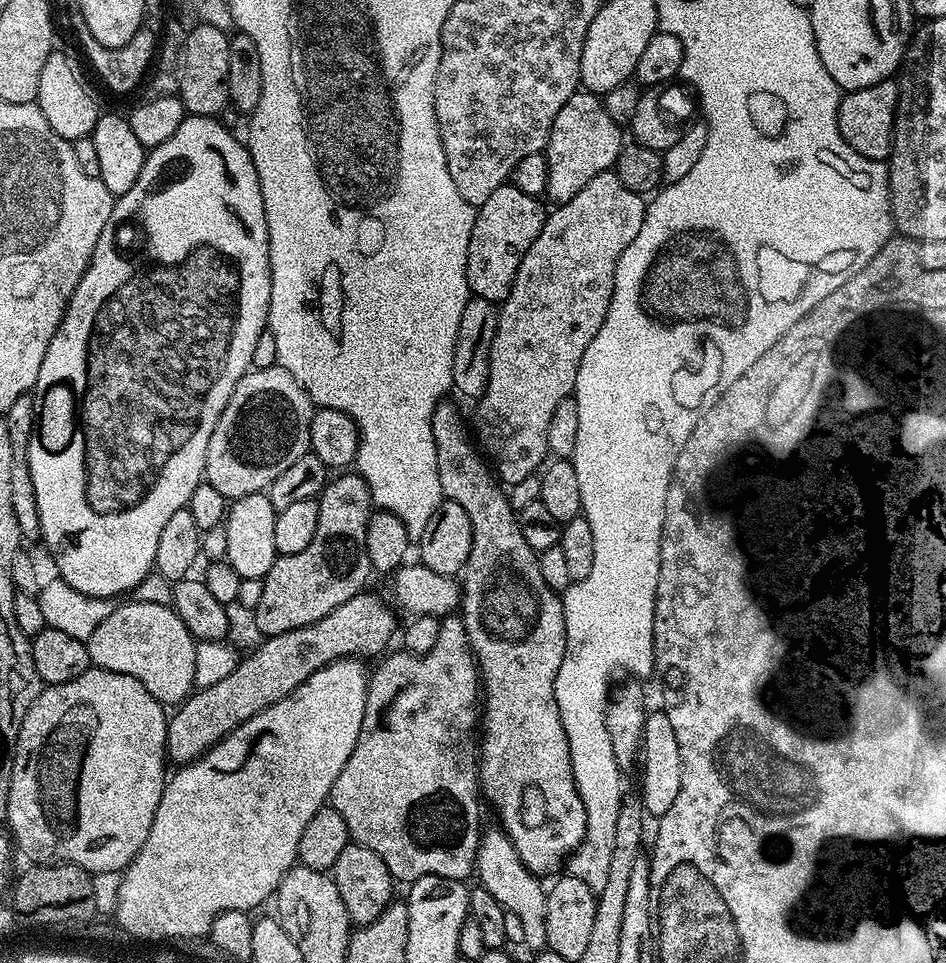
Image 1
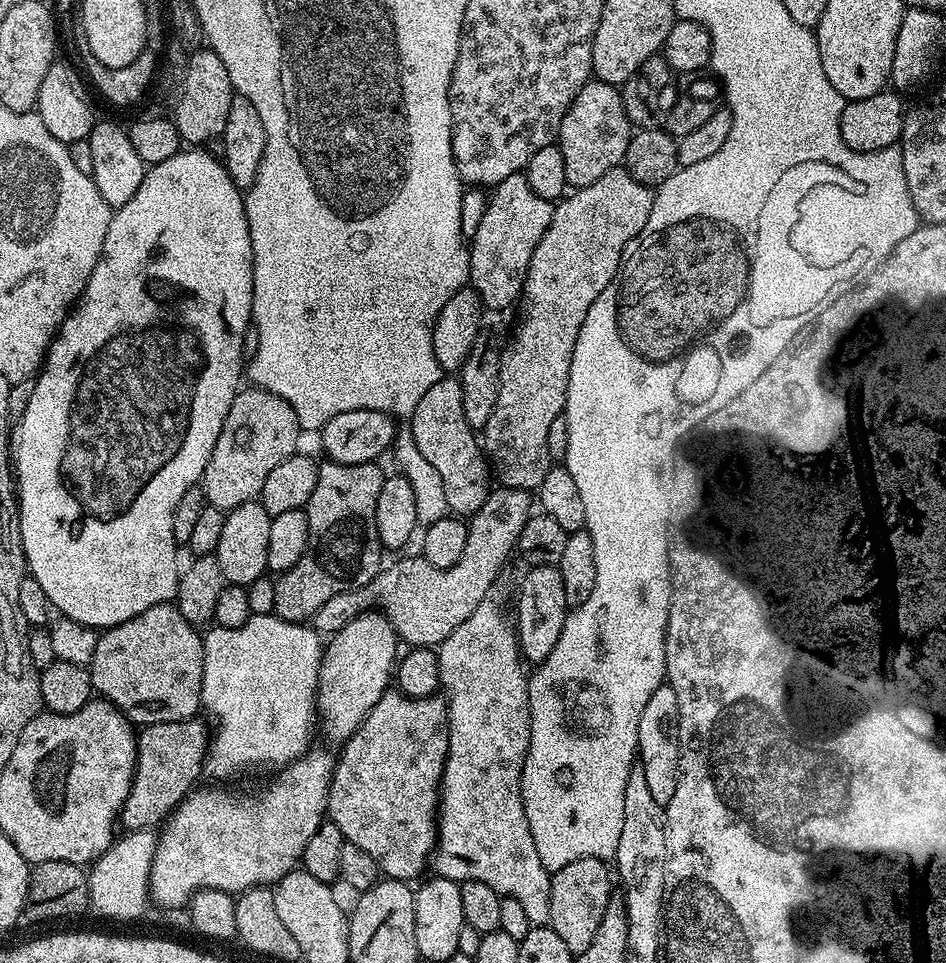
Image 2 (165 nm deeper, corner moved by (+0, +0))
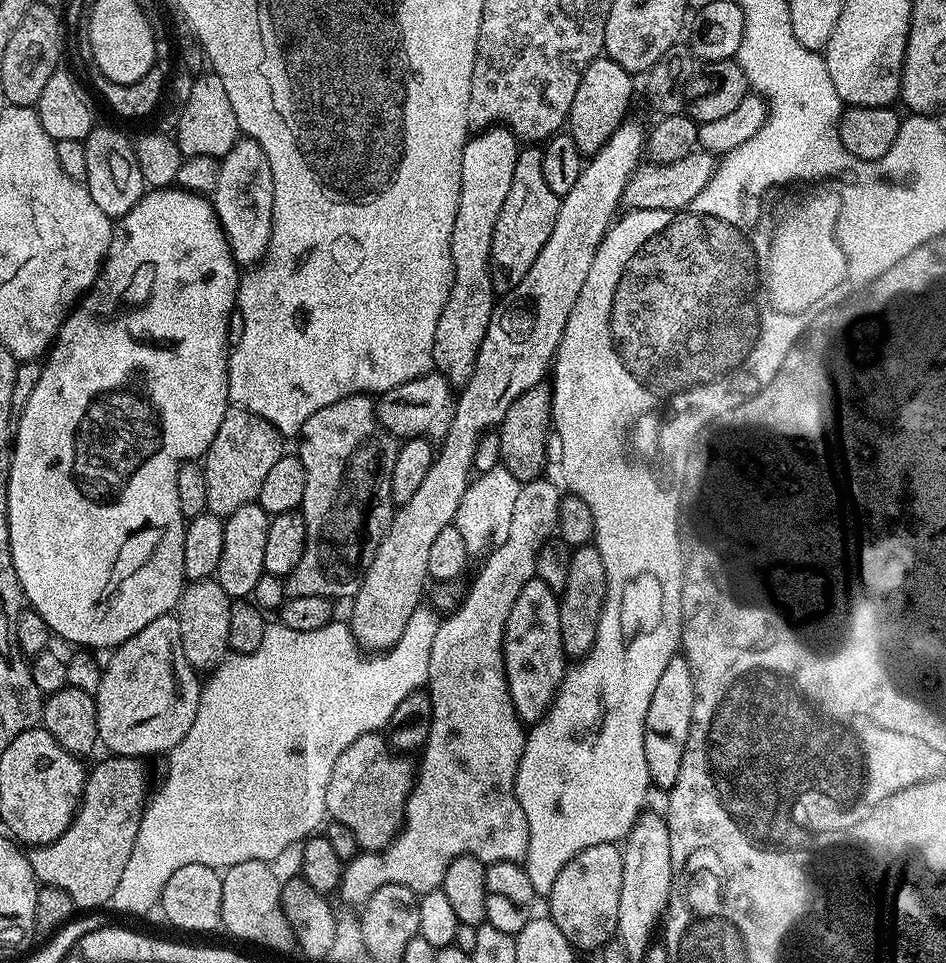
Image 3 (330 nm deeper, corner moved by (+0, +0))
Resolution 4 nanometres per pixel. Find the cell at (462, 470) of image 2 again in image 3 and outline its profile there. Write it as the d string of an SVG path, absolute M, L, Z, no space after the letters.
M492 126L469 139L460 159L458 210L454 214L454 230L450 234L454 282L450 298L446 298L446 306L438 318L432 347L433 365L452 382L467 381L470 372L466 366L475 364L492 317L494 293L488 273L488 259L494 226L498 222L502 202L506 202L510 178L514 178L517 151L517 137L503 126Z

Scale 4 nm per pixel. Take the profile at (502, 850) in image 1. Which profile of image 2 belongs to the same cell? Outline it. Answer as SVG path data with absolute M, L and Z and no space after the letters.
M493 586L488 591L488 597L480 603L478 610L474 610L474 614L470 614L470 618L466 618L466 622L462 622L462 626L458 626L458 630L454 630L450 634L450 638L446 638L438 646L436 652L438 666L440 667L440 685L442 695L448 702L448 760L444 764L444 776L440 780L440 797L438 800L438 835L436 837L436 850L434 853L434 870L436 876L445 876L448 880L463 882L466 880L477 880L478 882L486 882L486 886L490 886L490 890L494 890L502 898L509 896L514 898L522 906L522 910L526 910L526 918L529 925L540 926L549 919L551 910L551 880L552 877L546 870L546 866L542 866L542 858L538 858L538 849L534 847L534 838L530 834L530 826L526 822L526 810L522 802L522 794L520 793L520 779L522 778L522 770L524 769L524 759L528 753L528 743L530 742L530 726L528 725L528 676L524 672L525 665L522 663L520 655L520 645L513 621L504 617L504 603L509 603L510 592L501 586Z

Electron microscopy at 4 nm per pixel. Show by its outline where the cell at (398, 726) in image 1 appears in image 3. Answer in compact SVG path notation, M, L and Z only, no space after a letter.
M369 734L367 736L360 736L350 746L346 746L346 750L342 750L342 754L338 758L338 762L334 762L334 770L330 774L330 782L326 786L326 806L328 807L327 815L333 821L342 826L346 826L346 830L350 830L350 834L354 834L354 838L358 838L361 849L370 852L379 852L382 848L387 848L393 840L396 839L397 832L400 831L404 822L404 806L408 803L408 795L412 793L412 786L414 783L414 764L407 760L409 758L404 754L394 754L387 739L381 738L376 734Z

